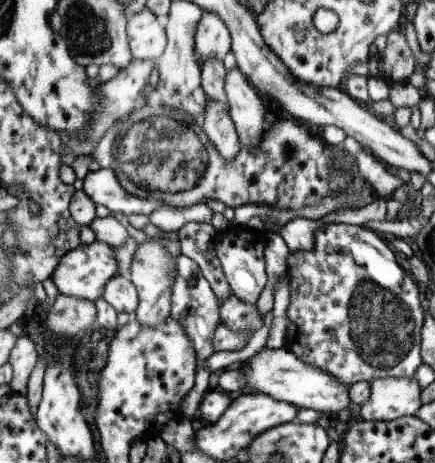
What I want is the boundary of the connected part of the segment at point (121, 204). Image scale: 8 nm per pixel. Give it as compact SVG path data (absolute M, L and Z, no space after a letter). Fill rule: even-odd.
M109 166L96 171L88 171L83 180L82 191L94 202L109 210L110 214L126 217L129 214L149 214L160 205L155 199L142 199L128 195L117 182L113 169Z

